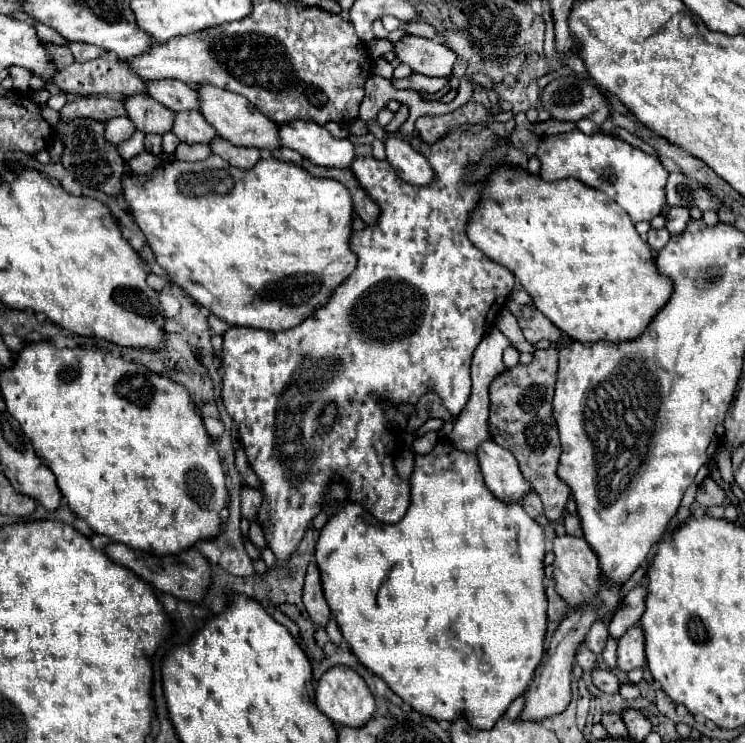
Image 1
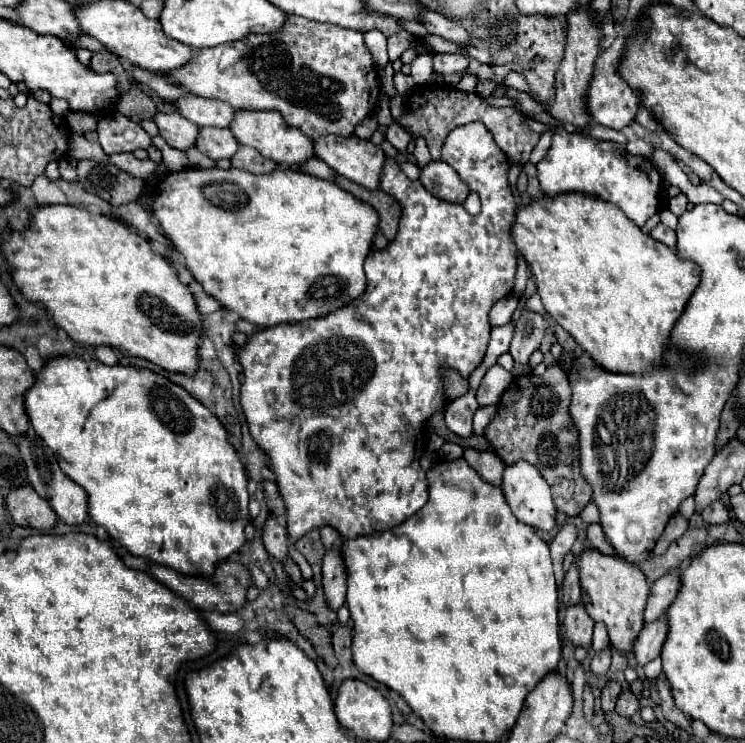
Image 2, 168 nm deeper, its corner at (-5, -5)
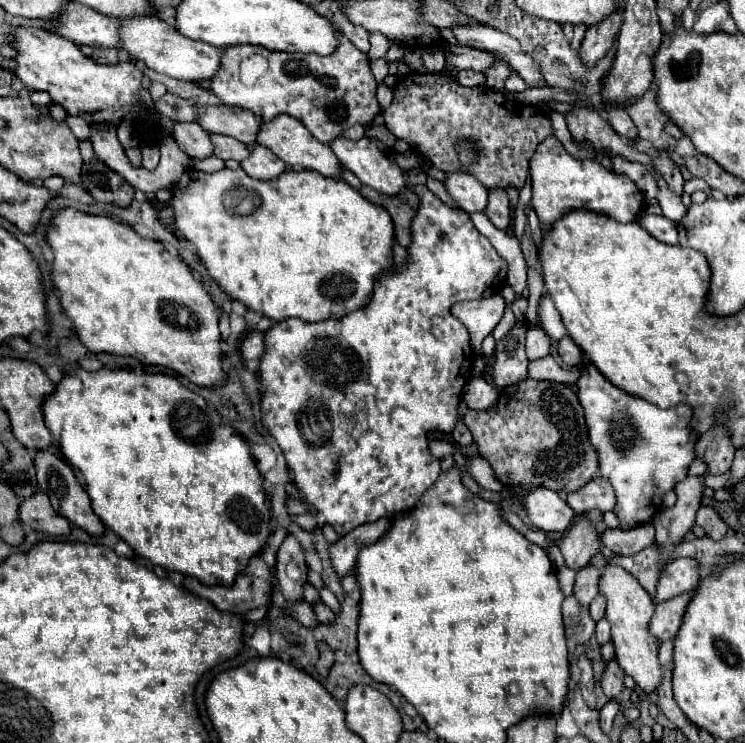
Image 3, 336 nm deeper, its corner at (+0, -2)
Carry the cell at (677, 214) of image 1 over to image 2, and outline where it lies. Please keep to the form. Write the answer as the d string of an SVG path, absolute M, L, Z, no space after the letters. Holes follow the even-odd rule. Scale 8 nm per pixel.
M679 194L675 198L669 200L669 210L675 214L675 216L681 216L685 210L687 210L687 198L685 194Z

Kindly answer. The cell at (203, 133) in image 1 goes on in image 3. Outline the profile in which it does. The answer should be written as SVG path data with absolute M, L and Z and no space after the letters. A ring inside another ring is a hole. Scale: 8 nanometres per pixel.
M212 135L212 143L214 143L214 155L228 161L228 159L236 159L242 161L250 155L250 147L232 139L232 137L224 137L224 135Z

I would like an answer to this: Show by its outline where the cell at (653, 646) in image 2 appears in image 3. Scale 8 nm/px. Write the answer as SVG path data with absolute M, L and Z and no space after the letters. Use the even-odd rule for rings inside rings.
M688 591L684 595L676 595L676 597L672 597L672 599L664 601L664 603L658 603L656 613L654 613L652 621L650 621L652 635L656 635L660 641L674 639L678 635L684 611L686 611L692 595L694 595L694 591Z

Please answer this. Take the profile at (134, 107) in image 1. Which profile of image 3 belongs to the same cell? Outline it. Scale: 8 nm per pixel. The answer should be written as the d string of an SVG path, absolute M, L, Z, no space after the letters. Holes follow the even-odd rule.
M196 121L194 123L176 123L174 139L176 139L178 147L194 159L206 159L206 157L214 155L210 133L204 131Z

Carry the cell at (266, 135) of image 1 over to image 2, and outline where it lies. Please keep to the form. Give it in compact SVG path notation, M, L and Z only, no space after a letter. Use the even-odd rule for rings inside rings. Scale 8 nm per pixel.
M237 110L233 116L233 122L229 124L229 130L237 138L239 144L253 146L259 150L261 156L271 158L277 164L299 164L305 162L309 156L313 156L313 140L301 134L299 130L285 124L279 112L249 112L249 110Z

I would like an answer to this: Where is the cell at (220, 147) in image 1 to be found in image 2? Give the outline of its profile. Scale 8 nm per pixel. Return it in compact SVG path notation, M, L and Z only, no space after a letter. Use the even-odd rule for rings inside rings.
M239 146L237 154L231 158L231 166L239 170L247 170L251 174L267 174L277 168L277 164L269 158L263 158L255 148Z

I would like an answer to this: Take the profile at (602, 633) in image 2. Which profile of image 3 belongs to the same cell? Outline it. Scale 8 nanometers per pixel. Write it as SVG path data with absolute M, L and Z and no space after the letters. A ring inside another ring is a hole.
M596 595L596 599L590 603L590 615L594 621L600 621L604 617L604 595Z

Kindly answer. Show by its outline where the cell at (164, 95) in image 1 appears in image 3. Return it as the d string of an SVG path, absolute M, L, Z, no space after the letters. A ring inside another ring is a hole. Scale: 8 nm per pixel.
M230 105L204 107L198 123L208 133L228 135L250 147L256 145L256 135L262 125L262 121L254 113L240 107L230 107Z

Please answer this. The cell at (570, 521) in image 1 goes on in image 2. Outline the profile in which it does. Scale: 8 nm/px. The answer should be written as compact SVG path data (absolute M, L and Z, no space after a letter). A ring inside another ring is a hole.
M589 524L589 528L587 528L587 540L589 540L591 548L595 548L595 550L599 550L603 554L613 554L615 556L613 548L607 542L607 538L605 538L605 534L603 534L603 530L601 530L599 524Z

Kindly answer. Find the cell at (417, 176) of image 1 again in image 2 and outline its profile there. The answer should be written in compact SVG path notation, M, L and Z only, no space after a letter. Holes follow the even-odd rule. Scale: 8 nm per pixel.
M429 162L419 172L419 182L437 198L447 202L463 202L469 194L457 172L445 162Z

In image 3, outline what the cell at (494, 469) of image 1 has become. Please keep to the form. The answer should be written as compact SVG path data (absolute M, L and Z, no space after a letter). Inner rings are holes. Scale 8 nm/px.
M538 487L528 491L524 497L518 497L522 507L526 509L530 521L546 533L562 533L570 525L574 511L572 507L560 499L560 495L552 489Z

